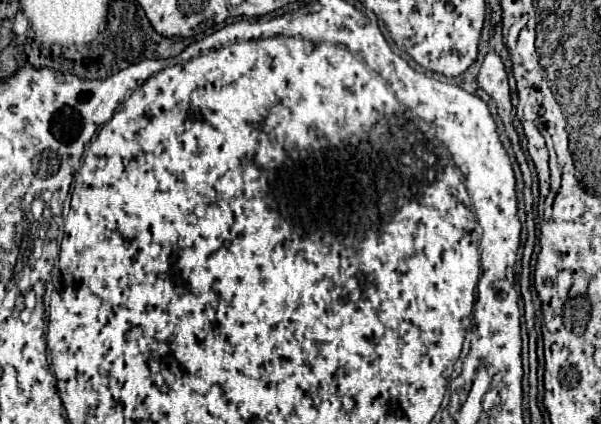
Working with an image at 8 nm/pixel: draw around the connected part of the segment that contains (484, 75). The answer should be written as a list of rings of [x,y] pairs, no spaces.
[[[489,51],[485,55],[485,61],[483,61],[483,67],[479,71],[479,85],[495,99],[497,103],[497,113],[499,117],[503,119],[505,123],[505,129],[507,129],[507,135],[511,137],[511,143],[513,143],[513,151],[517,155],[517,161],[521,165],[521,173],[523,173],[523,179],[525,179],[525,211],[527,211],[527,231],[529,231],[529,237],[527,237],[527,243],[525,243],[525,251],[523,251],[523,275],[521,275],[521,295],[523,295],[523,301],[525,301],[525,321],[529,325],[529,331],[535,331],[533,329],[533,323],[535,323],[535,315],[533,315],[533,303],[531,303],[531,291],[529,291],[529,261],[531,261],[531,253],[533,253],[533,245],[535,245],[535,223],[533,223],[533,195],[531,195],[531,171],[527,167],[527,159],[521,151],[521,145],[519,145],[519,135],[511,123],[511,87],[509,87],[509,81],[507,81],[507,71],[505,71],[505,65],[503,65],[503,59],[495,53],[495,51]]]

